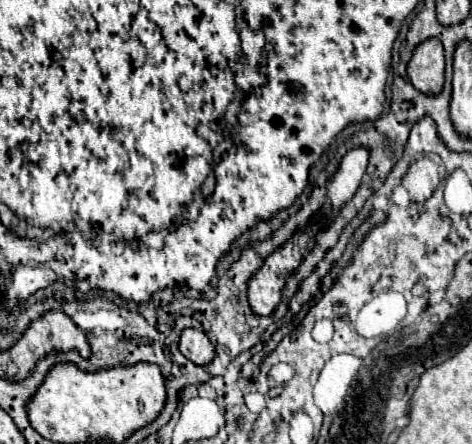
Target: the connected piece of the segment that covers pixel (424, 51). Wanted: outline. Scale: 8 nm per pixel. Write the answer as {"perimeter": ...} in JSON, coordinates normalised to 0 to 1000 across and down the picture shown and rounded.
{"perimeter":[[[926,88],[896,92],[862,146],[862,169],[883,205],[896,205],[900,214],[930,214],[943,182],[939,101]]]}

